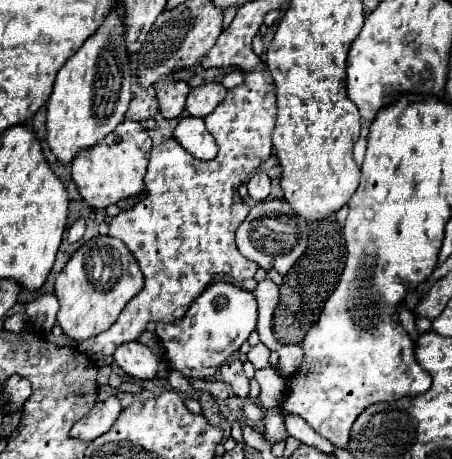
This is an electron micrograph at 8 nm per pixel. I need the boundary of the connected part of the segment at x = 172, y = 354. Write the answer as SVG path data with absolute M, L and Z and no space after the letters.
M233 283L209 285L187 309L187 313L173 323L155 323L155 333L165 347L165 359L171 369L177 369L183 377L205 379L215 375L219 365L235 353L243 341L251 335L257 323L257 301L251 291L245 291Z

